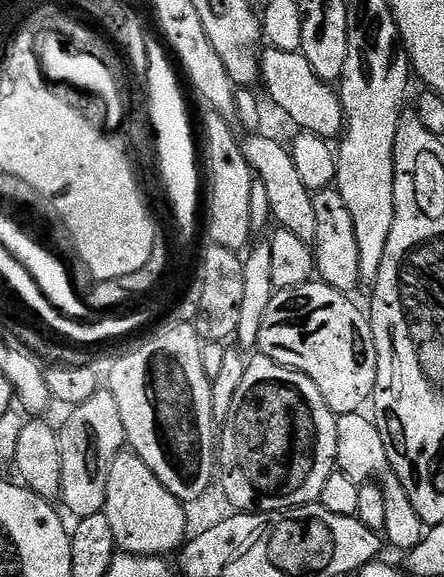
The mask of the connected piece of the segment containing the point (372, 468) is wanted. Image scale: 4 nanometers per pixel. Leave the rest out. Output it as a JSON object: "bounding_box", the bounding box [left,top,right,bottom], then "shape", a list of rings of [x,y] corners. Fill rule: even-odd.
{"bounding_box":[337,412,425,550],"shape":[[[363,412],[345,414],[337,419],[337,458],[338,471],[349,474],[357,485],[374,482],[379,485],[385,498],[385,540],[388,545],[402,550],[410,550],[423,541],[425,525],[413,510],[413,502],[409,502],[409,494],[405,486],[401,486],[401,478],[392,470],[389,454],[385,454],[385,442],[381,442],[381,434],[377,430],[374,419]]]}

